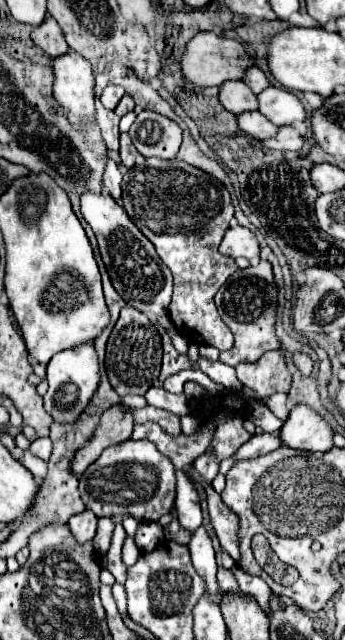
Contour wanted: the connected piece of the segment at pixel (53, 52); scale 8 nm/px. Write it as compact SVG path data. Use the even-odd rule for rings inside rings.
M46 17L46 21L38 27L32 29L32 41L44 49L44 53L50 55L50 59L62 57L68 53L68 45L64 41L62 29L58 27L58 23L52 17Z

